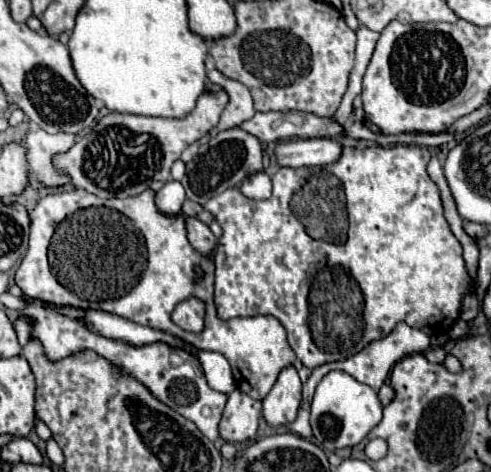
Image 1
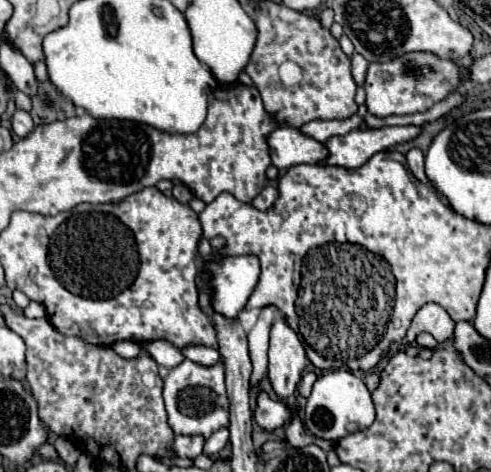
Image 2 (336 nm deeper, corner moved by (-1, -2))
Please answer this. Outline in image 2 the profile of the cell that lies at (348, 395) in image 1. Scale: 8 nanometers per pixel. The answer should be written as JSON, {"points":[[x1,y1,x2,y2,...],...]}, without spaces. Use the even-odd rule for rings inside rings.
{"points":[[330,371,326,375,322,375,314,387,312,387,312,395,308,397,306,403,306,427,314,437,320,439,328,439,328,441,340,441,342,437,354,433,354,431,362,431,366,427,370,427,370,423,374,423,376,419,376,411,374,411,374,403,370,397,370,391,366,387,366,383,356,377,350,371]]}

